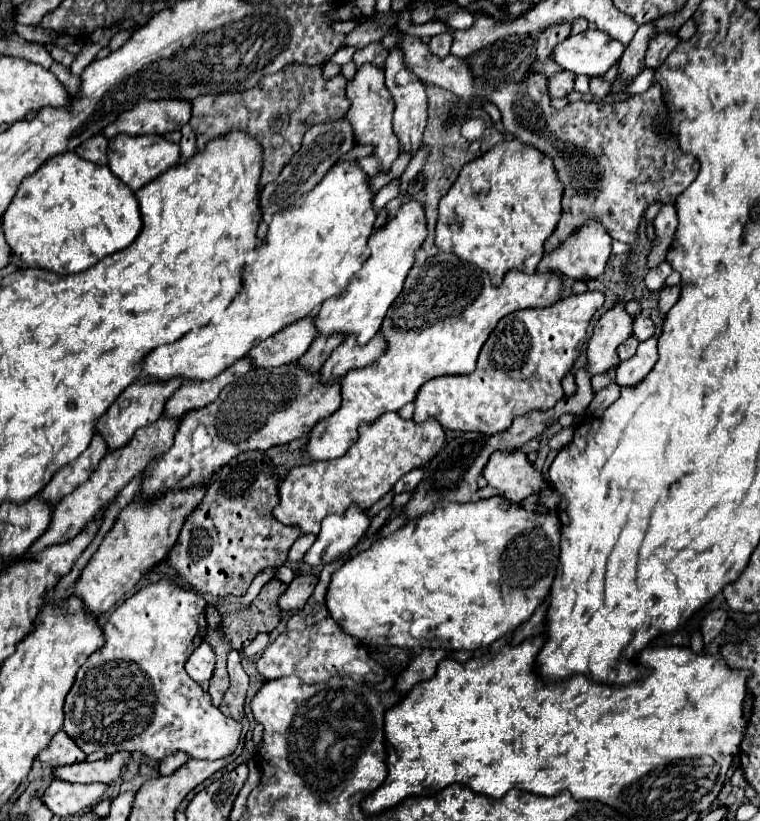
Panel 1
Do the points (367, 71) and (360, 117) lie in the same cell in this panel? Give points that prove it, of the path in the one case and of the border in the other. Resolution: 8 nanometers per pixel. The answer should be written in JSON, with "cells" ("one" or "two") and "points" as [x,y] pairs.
{"cells":"one","points":[[363,94]]}

